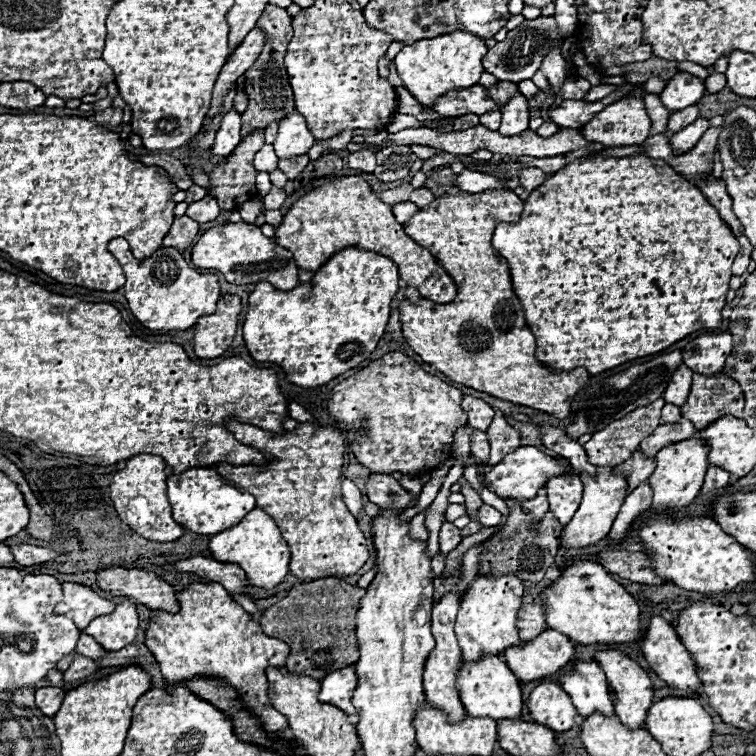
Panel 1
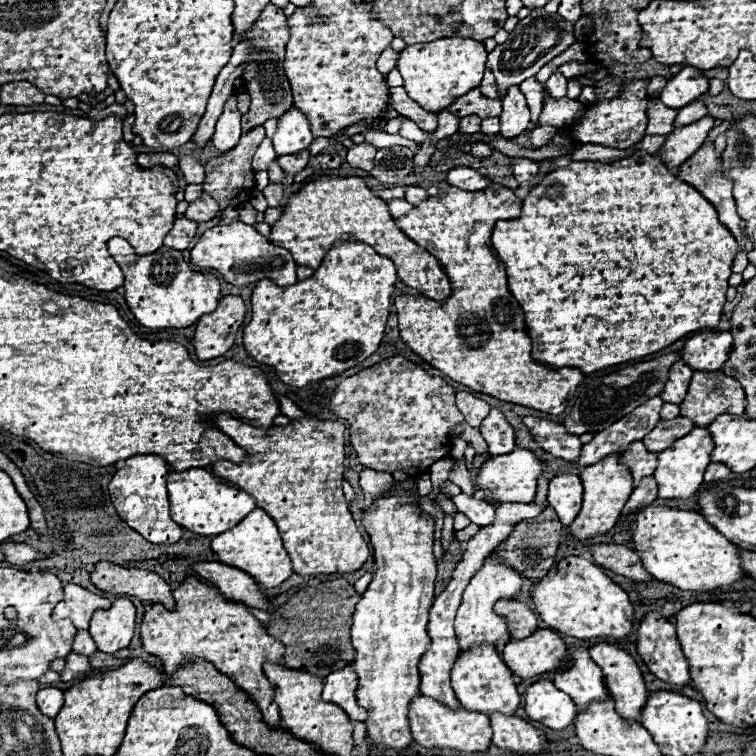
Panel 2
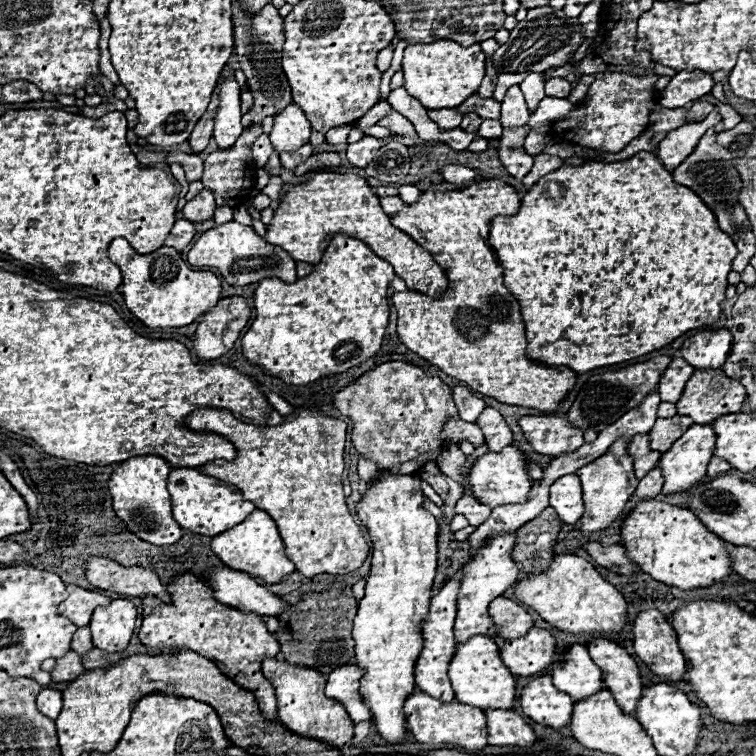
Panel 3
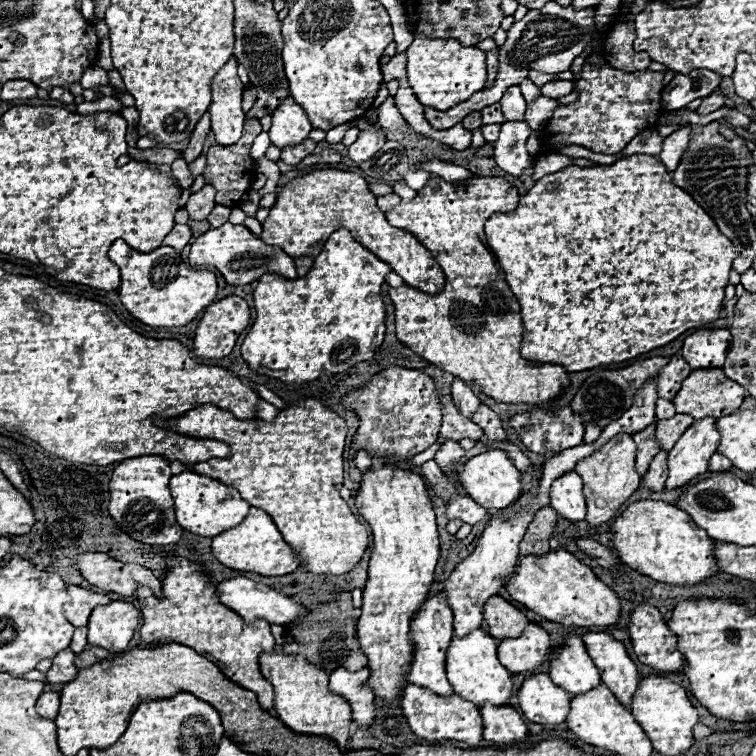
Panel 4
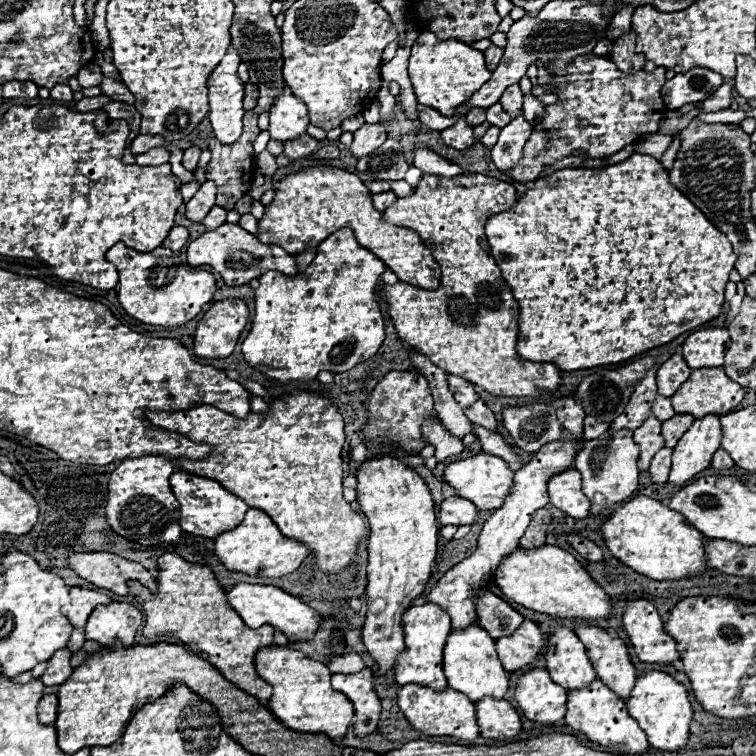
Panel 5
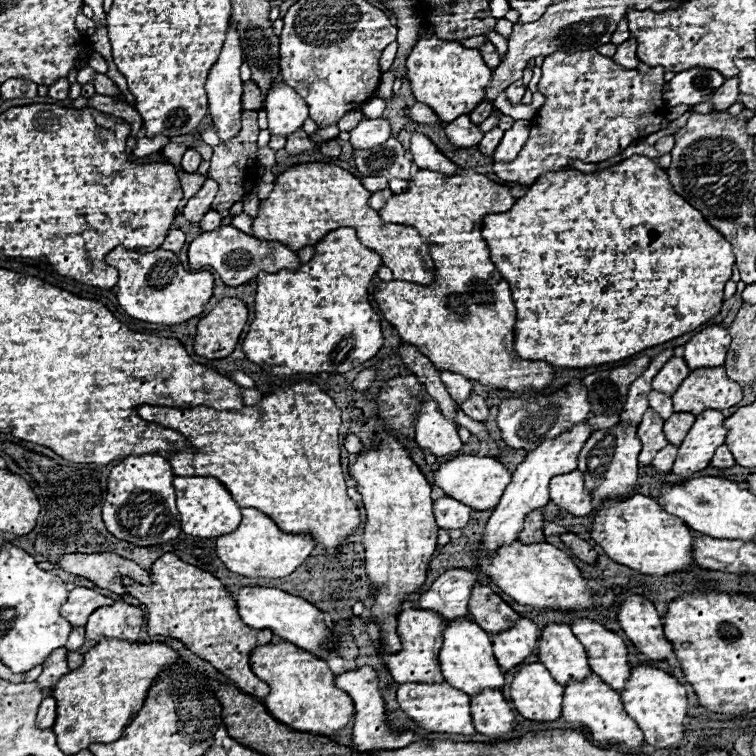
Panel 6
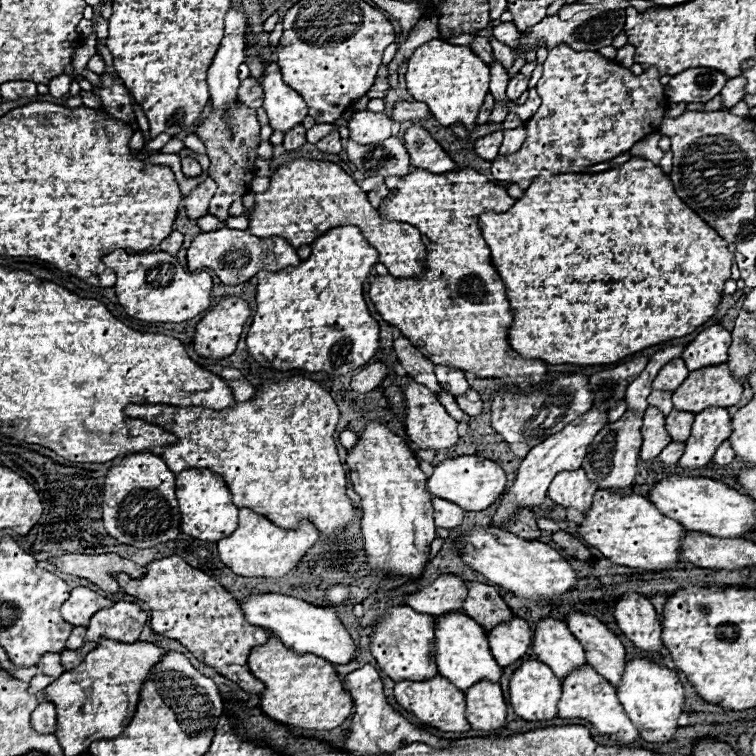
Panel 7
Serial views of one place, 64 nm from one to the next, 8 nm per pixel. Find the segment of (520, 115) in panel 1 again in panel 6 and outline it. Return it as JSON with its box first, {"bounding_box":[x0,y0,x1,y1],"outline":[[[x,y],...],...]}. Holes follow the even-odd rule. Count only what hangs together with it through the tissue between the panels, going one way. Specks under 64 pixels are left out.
{"bounding_box":[506,80,526,104],"outline":[[[516,80],[514,84],[510,84],[510,88],[506,88],[506,98],[508,98],[508,102],[512,102],[512,104],[520,104],[524,90],[526,90],[526,88],[524,88],[522,80]]]}

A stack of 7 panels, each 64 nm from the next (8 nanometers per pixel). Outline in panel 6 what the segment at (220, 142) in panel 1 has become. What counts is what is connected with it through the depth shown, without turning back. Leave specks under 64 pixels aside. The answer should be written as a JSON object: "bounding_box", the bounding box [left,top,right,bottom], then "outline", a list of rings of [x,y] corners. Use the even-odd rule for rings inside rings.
{"bounding_box":[206,22,244,140],"outline":[[[230,22],[228,32],[226,32],[226,42],[224,48],[218,56],[218,62],[210,68],[208,72],[208,82],[206,82],[206,90],[208,90],[208,104],[210,104],[210,116],[218,128],[218,136],[222,140],[234,138],[240,132],[240,112],[242,112],[242,80],[240,80],[240,64],[244,62],[242,56],[242,48],[240,48],[240,40],[238,40],[238,32],[234,28],[234,22]]]}

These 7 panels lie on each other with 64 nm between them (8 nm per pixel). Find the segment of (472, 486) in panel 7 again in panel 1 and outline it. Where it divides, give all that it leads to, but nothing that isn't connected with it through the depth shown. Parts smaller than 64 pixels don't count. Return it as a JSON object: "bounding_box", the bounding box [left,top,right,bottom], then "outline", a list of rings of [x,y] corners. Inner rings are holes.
{"bounding_box":[484,446,564,502],"outline":[[[520,446],[518,450],[510,452],[510,456],[504,456],[496,466],[488,466],[484,478],[488,482],[488,490],[494,492],[496,496],[504,498],[504,500],[518,500],[518,502],[526,502],[532,500],[538,492],[540,486],[544,486],[550,478],[554,476],[562,476],[564,468],[550,456],[546,456],[544,452],[540,452],[534,446]]]}

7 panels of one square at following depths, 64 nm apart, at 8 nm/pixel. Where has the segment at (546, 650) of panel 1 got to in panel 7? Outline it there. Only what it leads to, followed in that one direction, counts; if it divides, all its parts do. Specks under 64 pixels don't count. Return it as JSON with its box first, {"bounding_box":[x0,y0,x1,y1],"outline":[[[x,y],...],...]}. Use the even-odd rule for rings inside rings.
{"bounding_box":[488,616,534,666],"outline":[[[514,616],[488,630],[490,652],[500,666],[508,666],[526,654],[532,644],[532,636],[534,632],[528,628],[526,620]]]}

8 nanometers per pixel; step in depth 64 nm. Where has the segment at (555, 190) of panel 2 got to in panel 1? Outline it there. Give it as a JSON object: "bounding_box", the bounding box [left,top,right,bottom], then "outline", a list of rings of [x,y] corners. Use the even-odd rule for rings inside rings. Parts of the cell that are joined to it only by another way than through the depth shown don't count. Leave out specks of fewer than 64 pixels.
{"bounding_box":[492,152,740,374],"outline":[[[640,152],[626,158],[580,158],[574,160],[572,164],[566,164],[562,170],[546,178],[544,184],[538,186],[538,190],[530,192],[520,222],[500,222],[496,226],[492,246],[508,262],[514,294],[518,296],[526,312],[528,328],[536,338],[536,358],[554,370],[586,368],[590,374],[600,374],[628,360],[656,354],[696,330],[718,328],[722,320],[720,310],[726,304],[728,280],[732,276],[730,268],[736,254],[740,252],[738,238],[732,234],[730,228],[726,228],[724,220],[720,220],[718,216],[718,210],[712,204],[708,204],[706,196],[702,196],[702,192],[698,192],[694,184],[688,182],[664,160],[648,158]]]}

